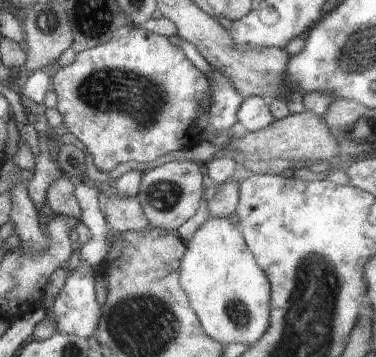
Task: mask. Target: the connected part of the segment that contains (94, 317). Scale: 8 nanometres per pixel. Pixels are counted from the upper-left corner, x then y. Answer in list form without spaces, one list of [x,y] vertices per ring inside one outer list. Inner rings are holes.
[[[79,263],[80,266],[72,266],[72,276],[67,278],[66,283],[55,297],[51,308],[46,310],[47,314],[55,320],[55,327],[58,333],[74,335],[83,339],[93,336],[96,325],[101,317],[101,308],[96,302],[96,292],[94,289],[94,274],[88,267]]]

